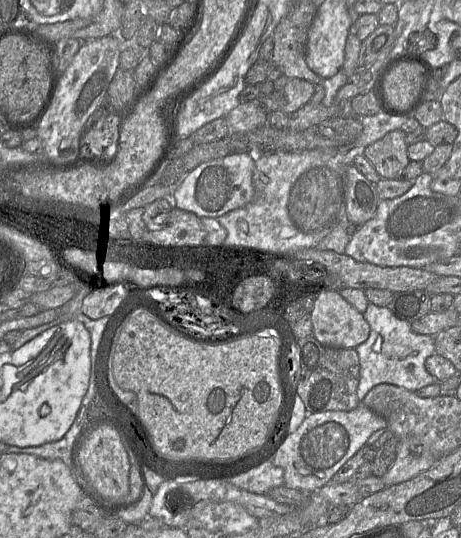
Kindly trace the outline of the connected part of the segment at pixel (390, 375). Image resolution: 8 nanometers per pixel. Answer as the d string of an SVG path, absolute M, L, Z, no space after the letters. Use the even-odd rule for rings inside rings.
M369 303L362 314L370 326L370 334L365 342L355 348L360 361L357 387L360 402L378 384L393 384L415 392L437 382L425 367L426 359L436 353L433 336L415 333L411 322L397 318L387 306Z

